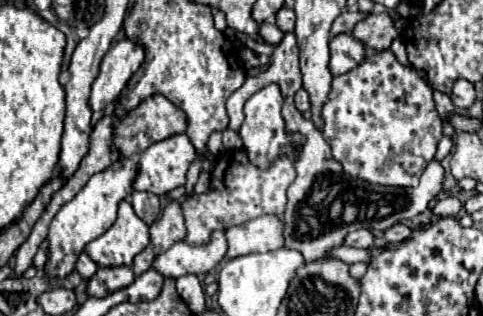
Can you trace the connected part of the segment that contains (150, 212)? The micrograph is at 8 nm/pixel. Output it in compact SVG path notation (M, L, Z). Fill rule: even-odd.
M134 191L132 193L132 207L136 211L136 215L146 221L148 225L158 217L160 213L160 201L158 201L158 195L154 193L140 193L140 191Z

